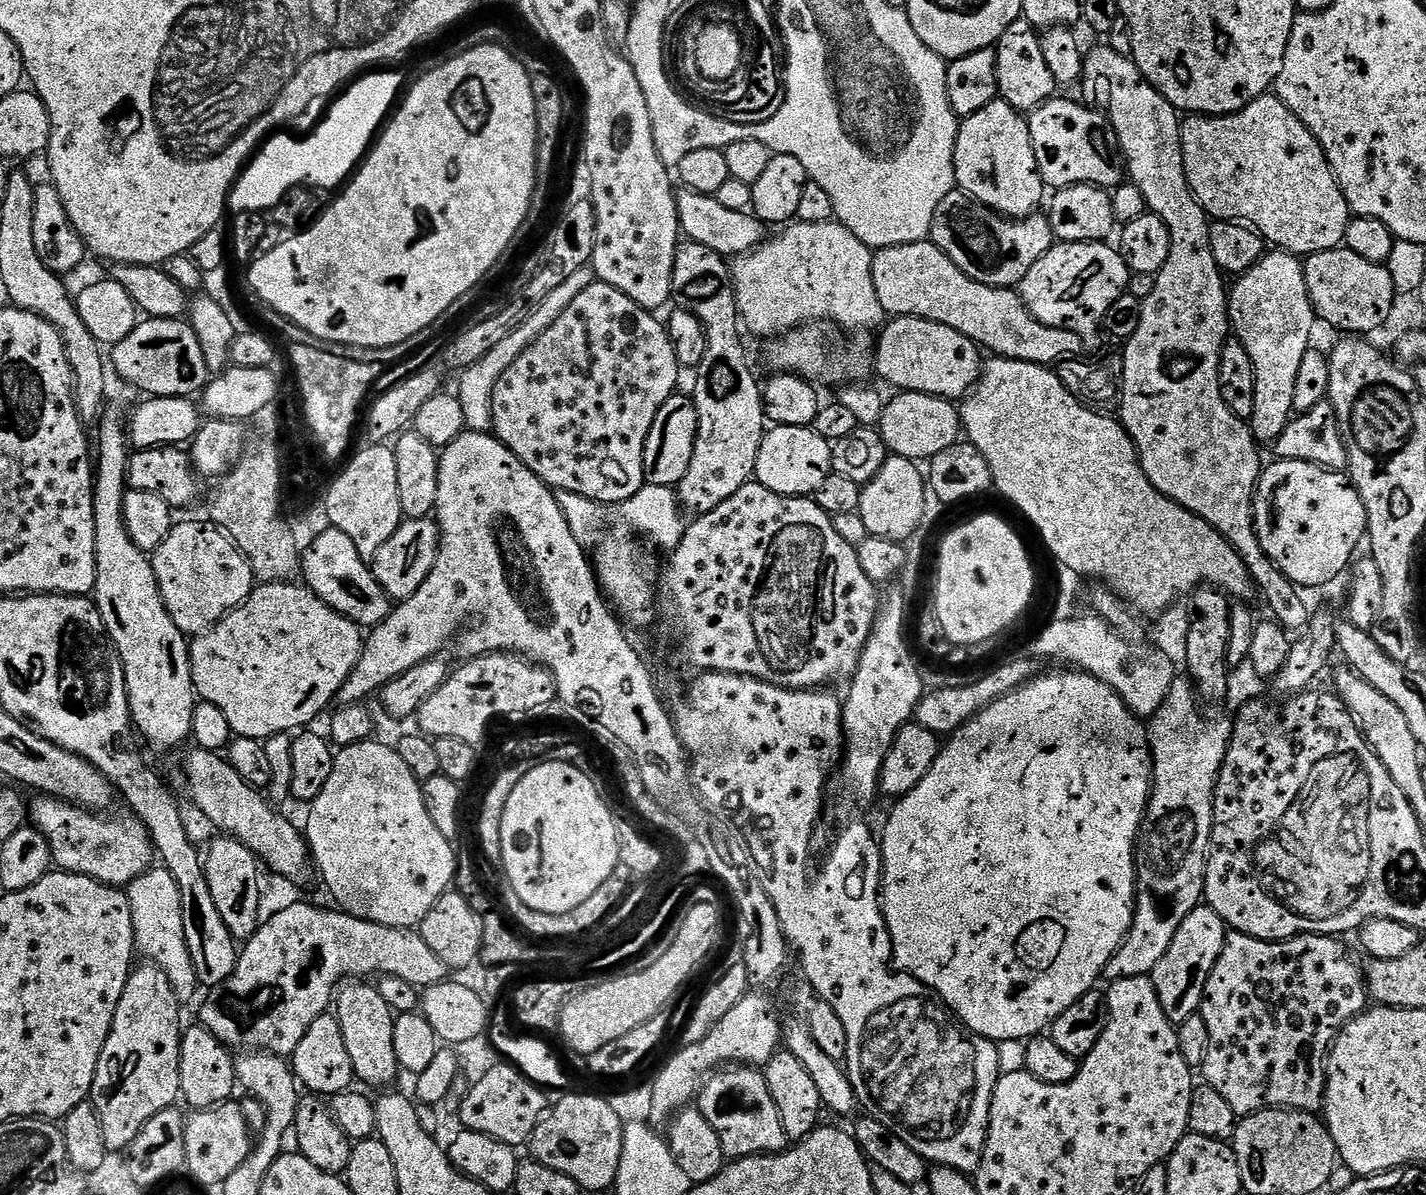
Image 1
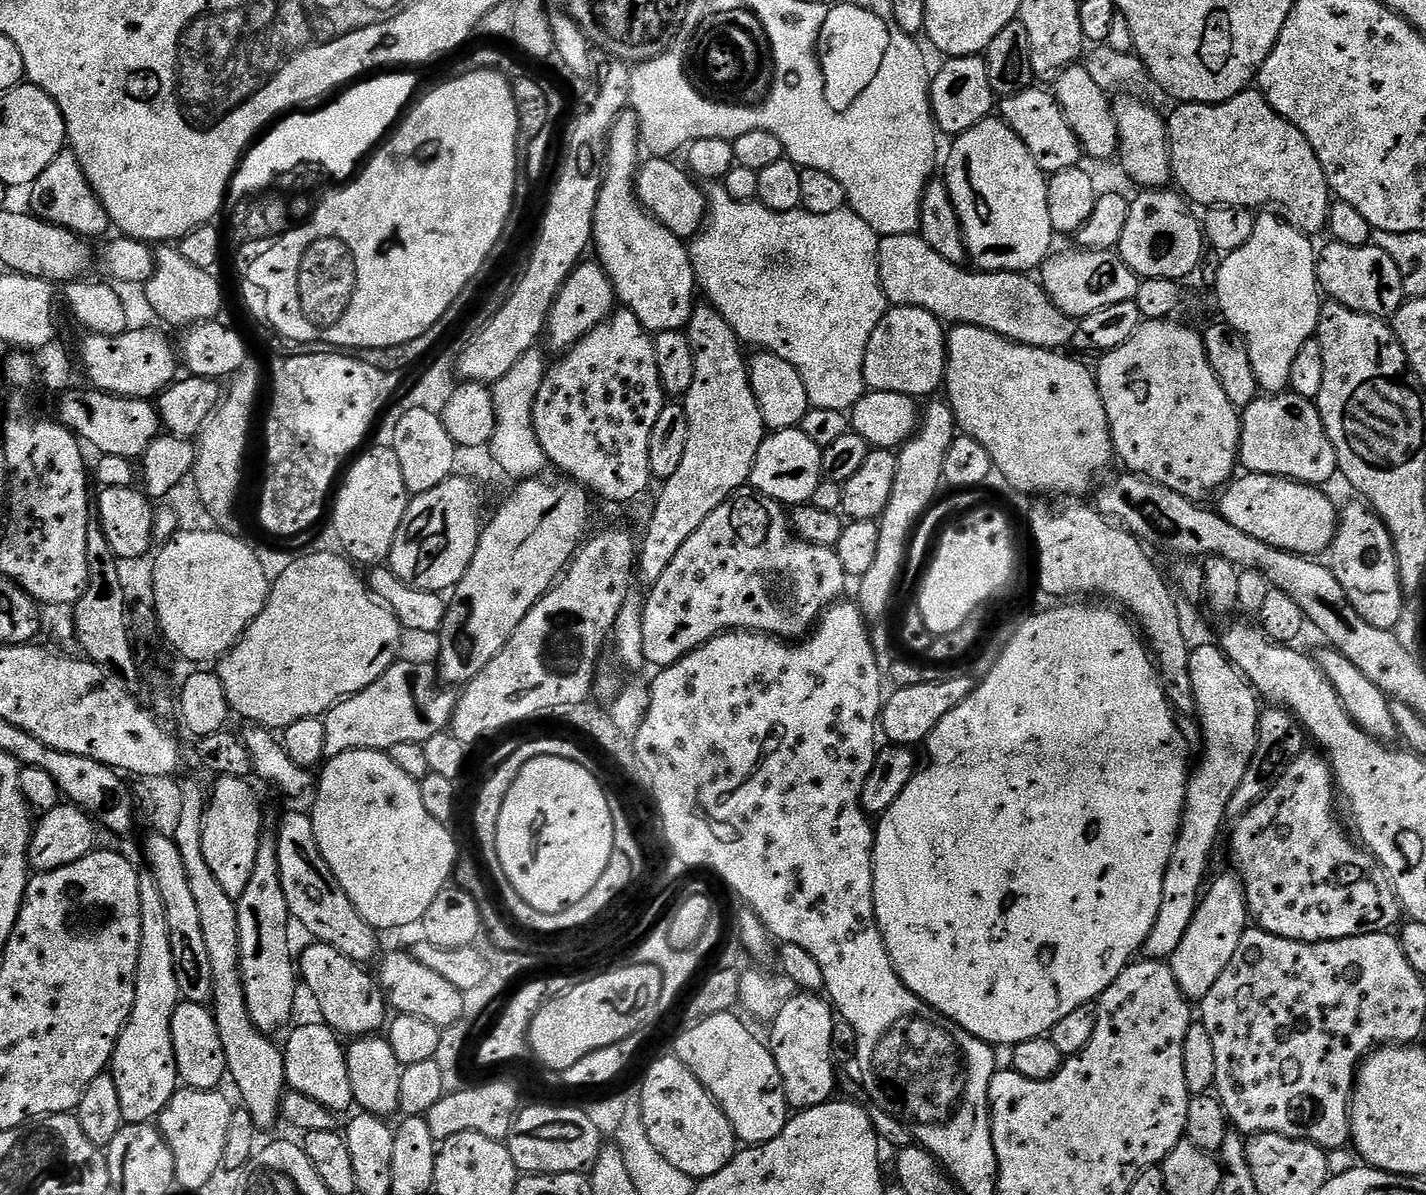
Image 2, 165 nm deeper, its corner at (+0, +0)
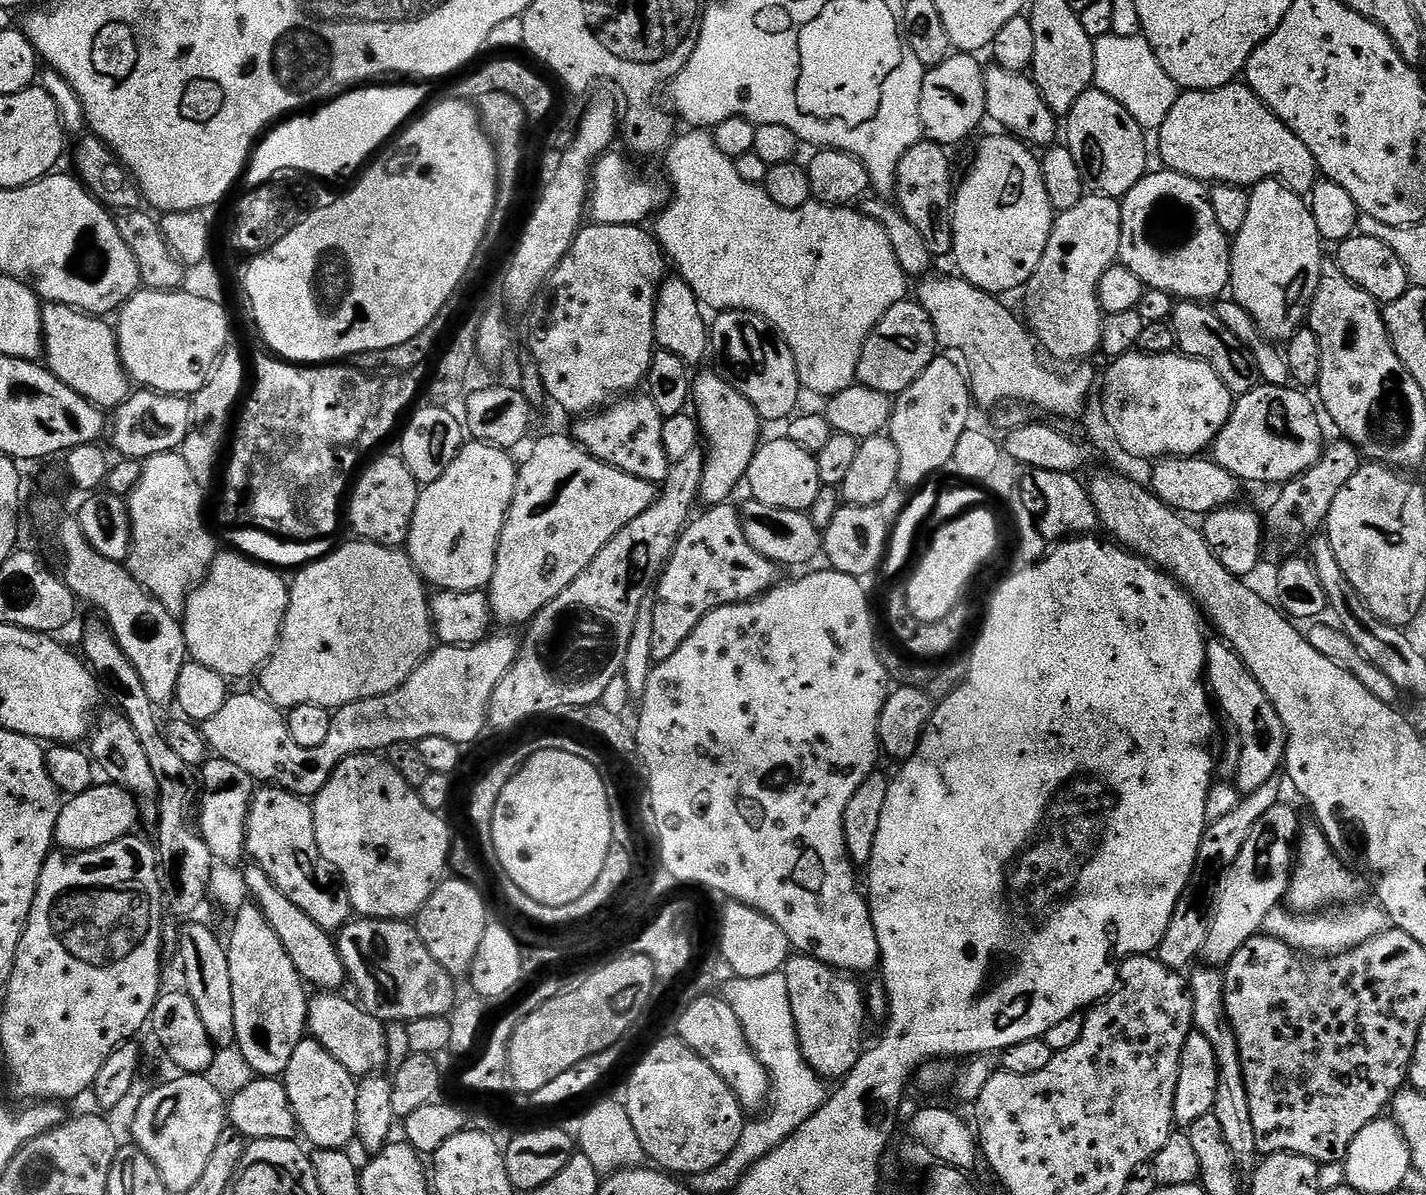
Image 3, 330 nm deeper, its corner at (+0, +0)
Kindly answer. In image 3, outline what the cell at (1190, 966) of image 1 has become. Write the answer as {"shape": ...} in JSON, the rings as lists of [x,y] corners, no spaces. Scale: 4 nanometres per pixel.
{"shape":[[[1287,802],[1275,804],[1262,818],[1258,818],[1246,846],[1234,858],[1234,866],[1226,870],[1220,879],[1220,890],[1216,893],[1216,909],[1210,926],[1210,938],[1202,960],[1208,966],[1226,966],[1250,942],[1250,938],[1261,935],[1266,914],[1285,903],[1288,887],[1292,881],[1294,863],[1294,841],[1302,831],[1300,816]]]}

